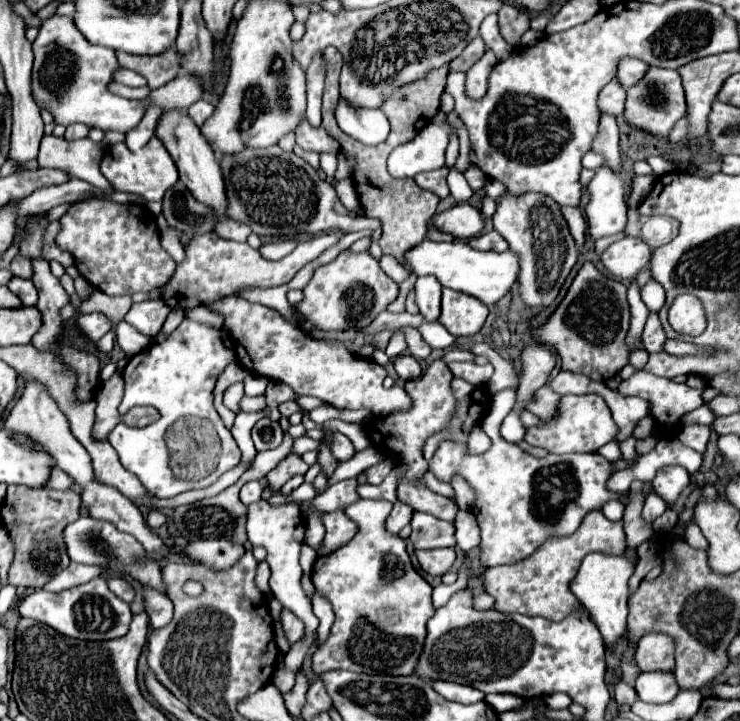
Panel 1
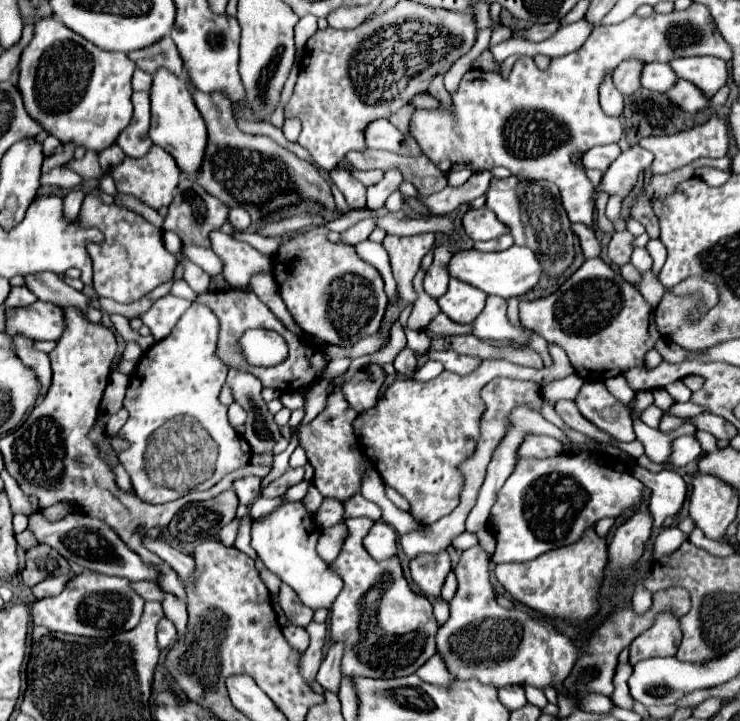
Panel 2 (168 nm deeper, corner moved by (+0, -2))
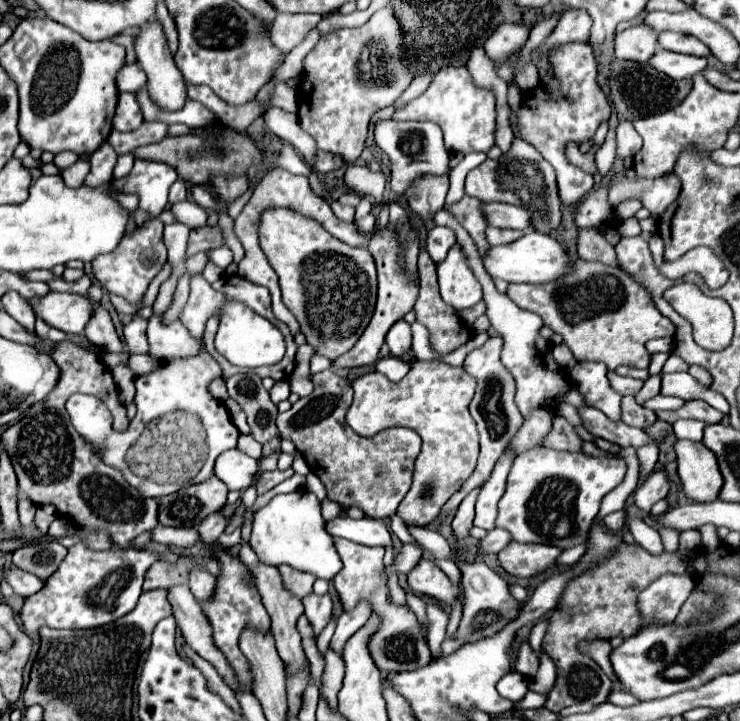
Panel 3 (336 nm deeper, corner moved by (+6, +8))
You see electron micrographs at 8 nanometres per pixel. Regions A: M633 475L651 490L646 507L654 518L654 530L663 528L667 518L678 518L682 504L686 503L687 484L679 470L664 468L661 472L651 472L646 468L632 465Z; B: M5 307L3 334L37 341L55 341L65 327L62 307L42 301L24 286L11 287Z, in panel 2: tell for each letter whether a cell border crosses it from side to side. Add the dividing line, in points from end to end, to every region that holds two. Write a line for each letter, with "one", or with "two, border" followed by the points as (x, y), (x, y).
A: one
B: two, border (39, 299), (25, 306), (5, 307)

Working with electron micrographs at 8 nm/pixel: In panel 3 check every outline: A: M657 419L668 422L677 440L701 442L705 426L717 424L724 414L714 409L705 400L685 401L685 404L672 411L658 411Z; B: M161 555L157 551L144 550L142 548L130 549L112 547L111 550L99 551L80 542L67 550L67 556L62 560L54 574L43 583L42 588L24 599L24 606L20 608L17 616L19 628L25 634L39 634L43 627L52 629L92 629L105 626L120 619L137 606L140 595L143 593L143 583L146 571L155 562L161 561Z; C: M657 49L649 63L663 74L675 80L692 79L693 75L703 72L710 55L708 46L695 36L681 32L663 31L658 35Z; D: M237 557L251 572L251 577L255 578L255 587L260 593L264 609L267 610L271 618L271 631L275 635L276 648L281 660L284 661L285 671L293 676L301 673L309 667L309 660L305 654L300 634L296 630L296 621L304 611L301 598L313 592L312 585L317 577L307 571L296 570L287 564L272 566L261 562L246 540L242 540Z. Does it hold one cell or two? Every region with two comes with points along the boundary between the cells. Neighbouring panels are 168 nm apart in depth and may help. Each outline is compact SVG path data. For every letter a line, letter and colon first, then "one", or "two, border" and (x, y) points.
A: two, border (671, 425), (677, 419), (682, 418), (700, 419), (706, 425)
B: one
C: two, border (658, 46), (672, 51), (706, 57)
D: two, border (277, 566), (283, 585), (300, 598)

